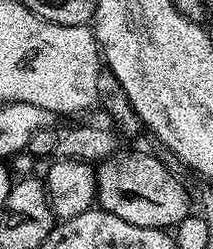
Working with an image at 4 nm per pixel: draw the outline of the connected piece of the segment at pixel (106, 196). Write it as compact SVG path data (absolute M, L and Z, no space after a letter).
M118 150L116 153L109 156L107 159L102 159L99 166L96 168L97 172L97 201L96 206L100 210L107 213L115 213L115 217L123 217L123 221L131 221L131 225L143 225L144 227L160 227L162 229L176 228L179 221L183 221L186 215L190 214L191 207L185 204L185 187L156 159L153 155L148 155L145 151L124 151Z

